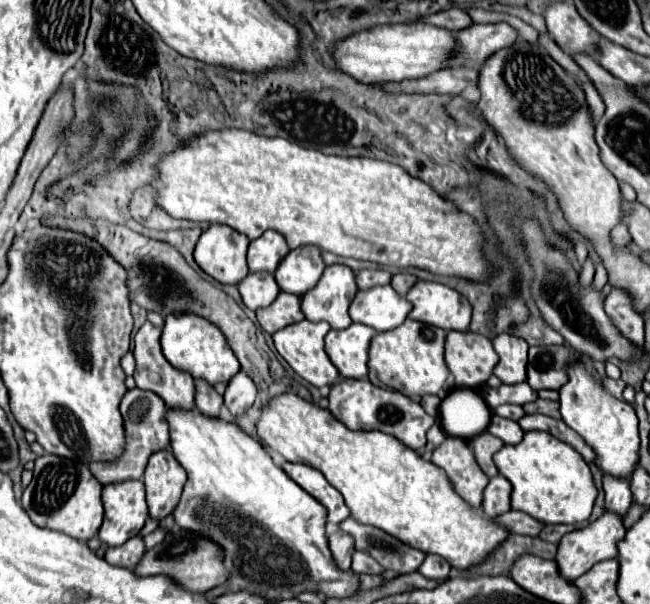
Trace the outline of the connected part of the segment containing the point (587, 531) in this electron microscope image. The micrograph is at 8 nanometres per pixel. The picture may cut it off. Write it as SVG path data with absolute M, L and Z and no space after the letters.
M604 512L590 526L566 534L560 540L558 554L556 554L556 564L558 564L560 576L566 578L566 582L574 582L578 576L586 574L592 564L598 564L598 562L608 560L608 558L616 558L618 556L618 540L622 540L624 534L626 534L626 530L622 526L622 518L620 516L614 516L610 512Z

